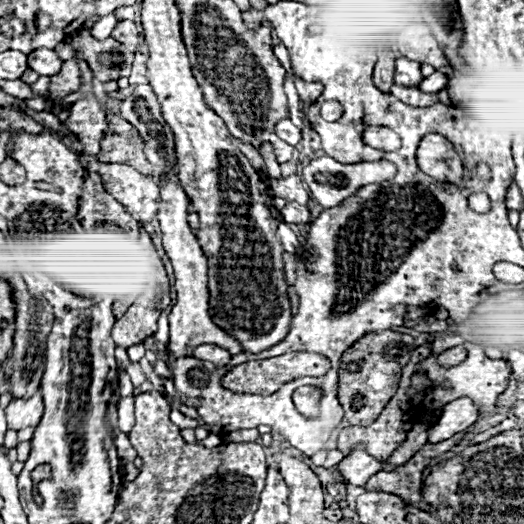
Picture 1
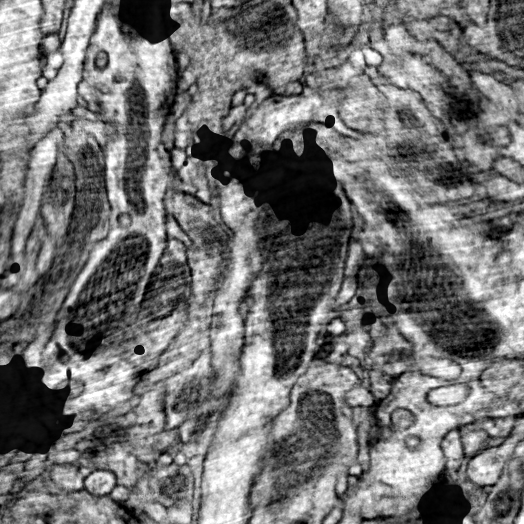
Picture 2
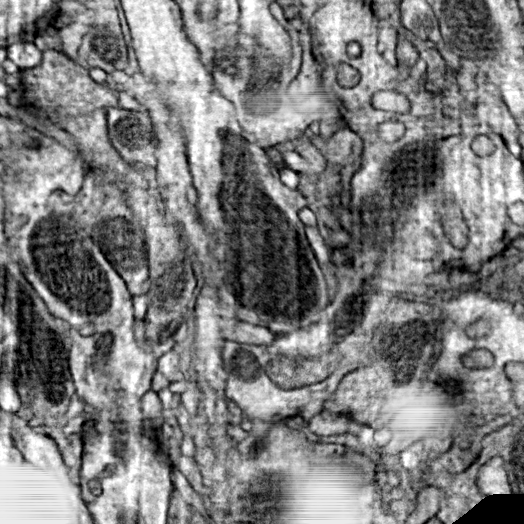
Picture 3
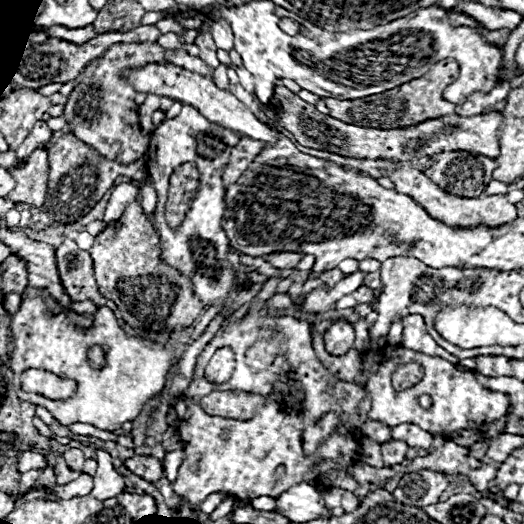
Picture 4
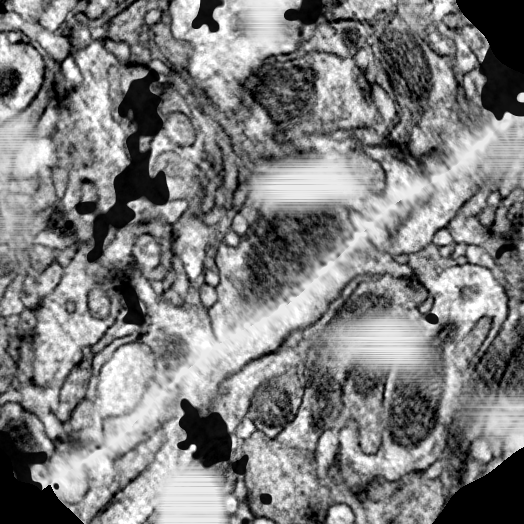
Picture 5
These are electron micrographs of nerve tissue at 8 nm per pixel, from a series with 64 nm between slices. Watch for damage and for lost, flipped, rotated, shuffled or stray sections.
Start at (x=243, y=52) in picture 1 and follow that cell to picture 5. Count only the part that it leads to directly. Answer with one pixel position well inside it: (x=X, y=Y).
(x=173, y=334)

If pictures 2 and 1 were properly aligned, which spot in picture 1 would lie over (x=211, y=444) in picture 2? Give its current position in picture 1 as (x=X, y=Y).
(x=153, y=92)

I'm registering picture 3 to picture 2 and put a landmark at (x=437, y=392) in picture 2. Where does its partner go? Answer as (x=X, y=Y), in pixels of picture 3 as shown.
(x=382, y=105)

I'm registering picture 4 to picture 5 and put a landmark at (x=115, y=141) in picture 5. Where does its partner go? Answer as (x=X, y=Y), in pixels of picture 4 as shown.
(x=255, y=426)

